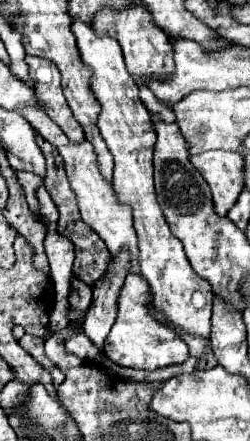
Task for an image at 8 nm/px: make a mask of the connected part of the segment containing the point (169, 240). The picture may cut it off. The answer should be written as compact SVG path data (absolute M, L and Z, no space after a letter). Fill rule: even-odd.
M79 17L73 19L71 31L77 39L81 61L91 69L91 91L101 105L97 127L115 159L115 191L119 193L119 199L123 203L133 207L133 221L139 239L141 275L151 287L153 303L157 305L157 309L163 309L163 313L167 313L173 325L185 327L189 333L199 333L201 337L209 337L213 291L211 285L203 277L199 277L189 265L181 241L171 233L163 217L163 211L157 203L153 187L155 127L151 123L151 117L147 117L147 107L139 99L139 85L127 71L121 47L113 37L97 37L93 27L83 23ZM195 291L201 291L207 299L207 305L201 309L193 307L191 303Z

